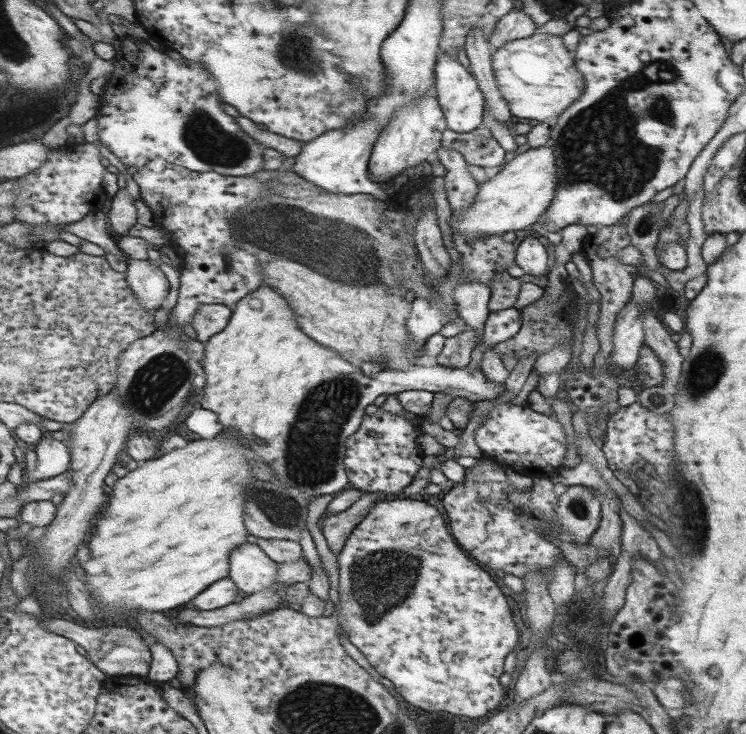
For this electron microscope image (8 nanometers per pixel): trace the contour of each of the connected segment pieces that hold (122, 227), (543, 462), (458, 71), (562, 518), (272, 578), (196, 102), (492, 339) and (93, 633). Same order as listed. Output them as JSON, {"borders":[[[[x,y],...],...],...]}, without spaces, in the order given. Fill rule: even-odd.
{"borders":[[[[126,188],[116,191],[108,214],[110,230],[119,238],[123,235],[130,235],[130,230],[138,224],[138,208],[136,208],[136,199]]],[[[512,404],[494,405],[488,412],[480,428],[476,429],[474,442],[478,445],[483,458],[490,459],[504,468],[528,473],[528,476],[545,478],[554,474],[552,470],[560,466],[564,458],[564,430],[562,426],[548,418],[548,415],[535,412],[529,405],[516,406]]],[[[444,54],[437,64],[437,87],[436,96],[444,110],[445,119],[448,121],[448,130],[454,132],[472,132],[482,122],[484,112],[484,98],[482,98],[481,87],[476,84],[476,78],[468,72],[456,56]]],[[[570,486],[557,499],[557,516],[564,532],[562,540],[584,544],[592,534],[601,532],[600,520],[604,518],[600,500],[590,487]]],[[[242,544],[238,552],[233,552],[231,564],[230,577],[250,595],[274,587],[281,578],[281,564],[258,544]]],[[[126,37],[121,42],[121,49],[117,52],[115,60],[118,60],[117,70],[112,74],[114,78],[126,78],[126,80],[112,80],[106,88],[106,96],[104,96],[104,108],[100,110],[100,136],[102,145],[107,147],[114,155],[118,156],[127,165],[128,168],[135,166],[142,169],[145,162],[153,161],[154,159],[166,159],[174,164],[190,168],[196,172],[219,172],[226,176],[252,176],[256,172],[266,168],[266,146],[262,146],[257,142],[249,132],[246,132],[239,123],[239,119],[230,116],[224,108],[222,108],[222,96],[220,96],[220,81],[217,77],[205,66],[198,61],[184,58],[182,61],[174,60],[172,56],[168,56],[162,50],[156,50],[154,46],[150,46],[148,42],[134,37]]],[[[514,307],[506,310],[491,312],[484,323],[482,341],[476,345],[470,354],[469,370],[479,368],[484,350],[490,345],[495,345],[512,338],[522,326],[522,314]]],[[[69,617],[60,620],[45,620],[44,628],[62,636],[70,637],[89,653],[90,658],[111,677],[144,677],[149,679],[153,664],[152,646],[148,646],[144,636],[121,623],[119,626],[89,627],[78,622],[70,622]]]]}

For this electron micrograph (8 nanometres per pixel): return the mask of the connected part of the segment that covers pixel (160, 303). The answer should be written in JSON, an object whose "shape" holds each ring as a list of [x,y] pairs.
{"shape":[[[130,258],[129,286],[137,293],[137,298],[144,308],[158,310],[164,307],[172,292],[170,278],[154,260],[136,260]]]}

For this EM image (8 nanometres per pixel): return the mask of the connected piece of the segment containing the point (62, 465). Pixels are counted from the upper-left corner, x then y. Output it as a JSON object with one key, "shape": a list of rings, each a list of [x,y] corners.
{"shape":[[[47,428],[44,431],[45,436],[41,444],[33,448],[39,457],[36,471],[34,471],[34,476],[38,481],[60,476],[72,468],[72,452],[68,444],[54,439],[53,432]]]}

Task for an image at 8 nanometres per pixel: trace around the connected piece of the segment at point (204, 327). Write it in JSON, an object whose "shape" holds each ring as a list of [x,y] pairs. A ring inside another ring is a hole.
{"shape":[[[227,304],[202,306],[202,310],[198,311],[193,324],[198,340],[207,343],[212,337],[228,328],[234,312],[235,308]]]}

